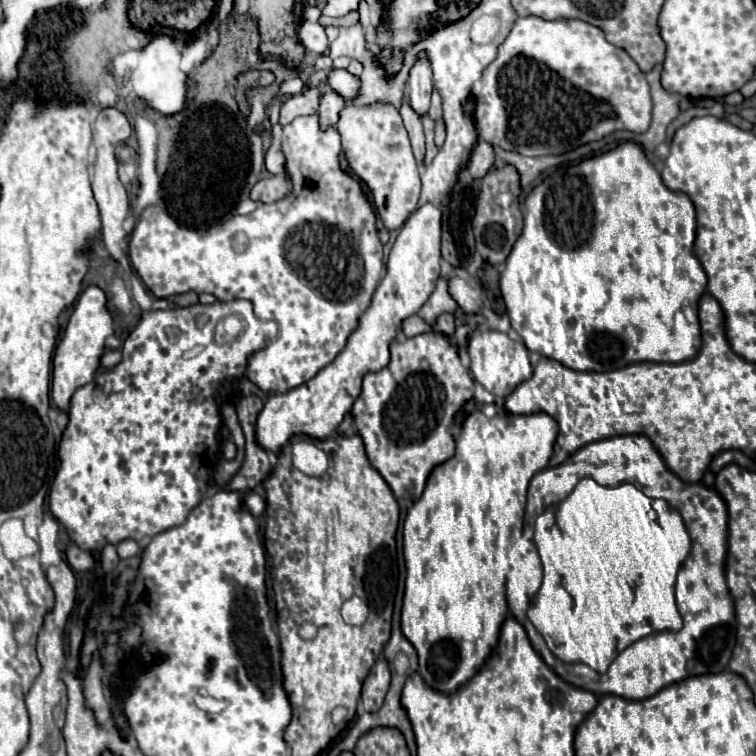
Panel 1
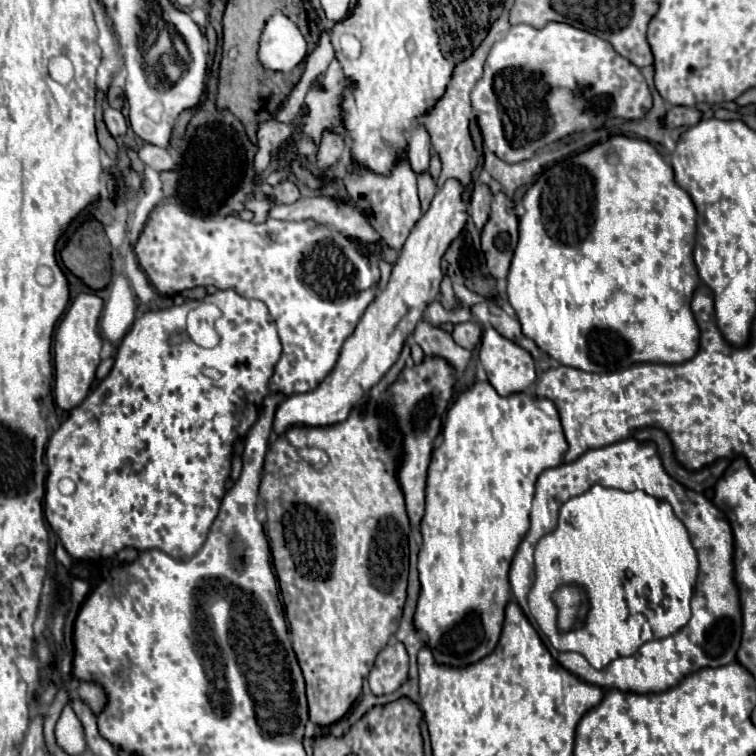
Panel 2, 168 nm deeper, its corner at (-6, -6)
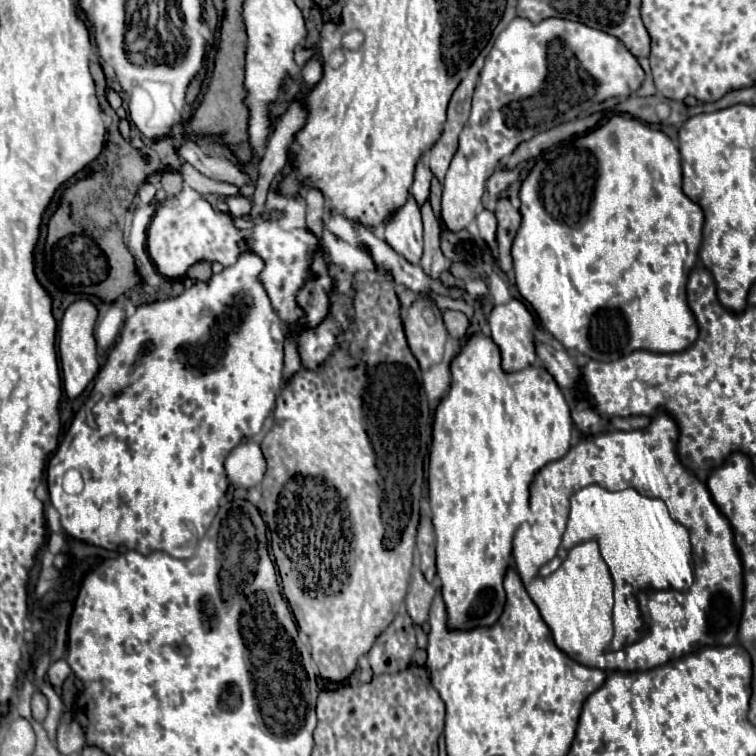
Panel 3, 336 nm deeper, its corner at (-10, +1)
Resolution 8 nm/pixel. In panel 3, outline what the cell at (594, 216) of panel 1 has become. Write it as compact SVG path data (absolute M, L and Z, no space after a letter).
M611 115L605 123L595 127L593 131L573 137L555 149L543 153L543 157L535 163L529 177L521 185L521 229L513 241L513 269L517 291L525 303L531 305L543 329L547 329L565 349L575 349L581 355L593 361L617 361L623 355L645 349L653 353L677 353L683 351L689 343L699 337L697 321L687 305L687 277L697 263L697 251L701 243L703 229L703 211L697 203L693 203L683 193L683 169L681 157L675 143L663 133L649 129L649 125L629 117L629 115Z

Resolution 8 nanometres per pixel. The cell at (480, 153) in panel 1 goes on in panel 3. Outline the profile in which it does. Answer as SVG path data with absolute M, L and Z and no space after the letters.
M481 209L477 215L477 227L479 227L479 235L495 249L495 227L497 227L497 219L489 209Z

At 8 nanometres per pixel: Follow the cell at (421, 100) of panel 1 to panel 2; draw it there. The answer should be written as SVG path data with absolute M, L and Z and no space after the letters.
M415 126L409 134L409 166L419 176L429 168L431 142L427 140L427 130L423 126Z

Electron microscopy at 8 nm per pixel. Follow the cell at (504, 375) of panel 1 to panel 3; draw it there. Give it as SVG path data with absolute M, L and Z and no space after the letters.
M513 299L507 305L493 307L489 315L491 339L501 351L501 367L505 373L521 371L537 365L533 347L533 315L525 303Z

